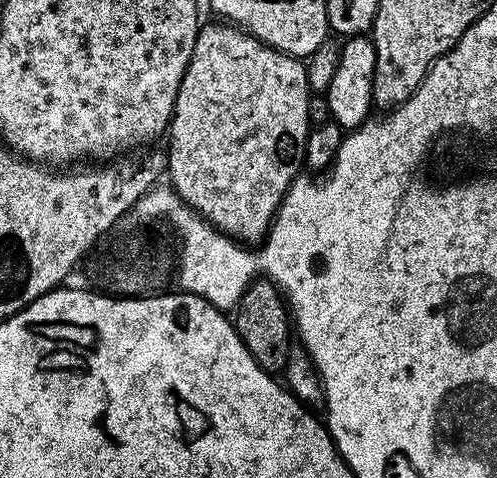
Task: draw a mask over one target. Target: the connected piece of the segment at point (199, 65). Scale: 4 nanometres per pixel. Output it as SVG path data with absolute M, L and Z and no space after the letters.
M215 22L219 24L204 23L197 34L197 42L193 46L193 54L189 66L183 75L181 86L177 90L177 102L175 103L175 112L171 116L169 125L169 137L171 136L171 148L166 149L167 154L167 172L171 180L170 187L175 189L176 194L183 199L183 203L194 208L208 224L212 224L218 232L231 237L240 242L259 242L266 237L271 228L271 222L275 219L275 211L279 209L287 190L295 177L300 175L301 169L305 164L303 151L307 145L307 134L309 123L307 115L309 114L309 102L311 96L306 80L306 70L302 59L287 56L283 52L271 48L267 44L260 42L256 36L250 32L238 27L232 26L227 22Z

